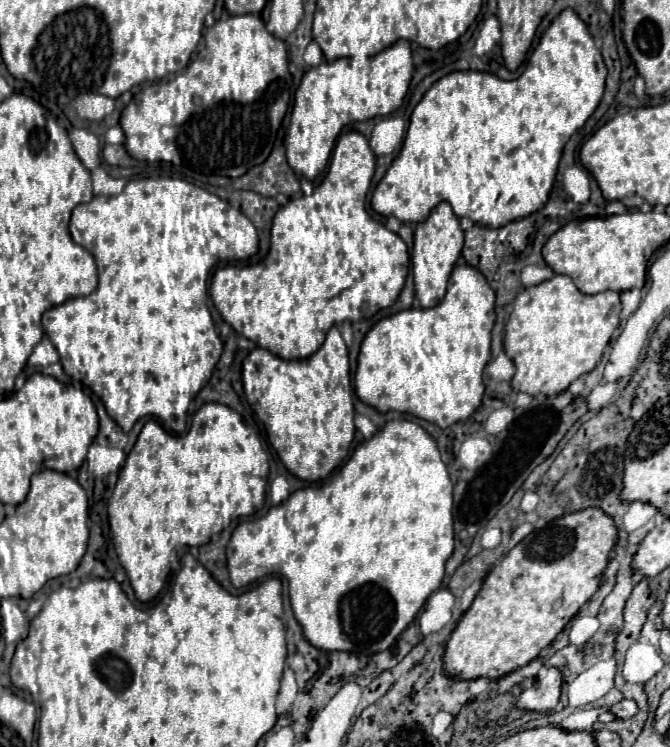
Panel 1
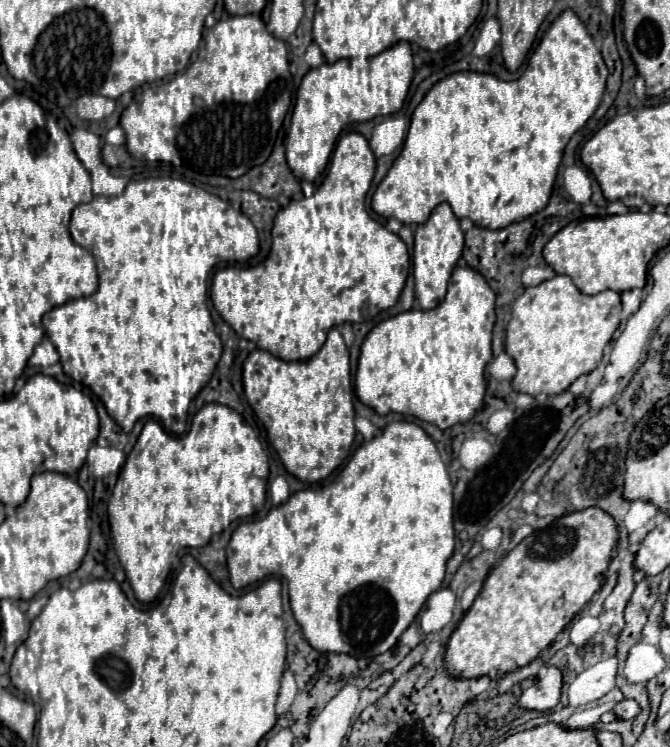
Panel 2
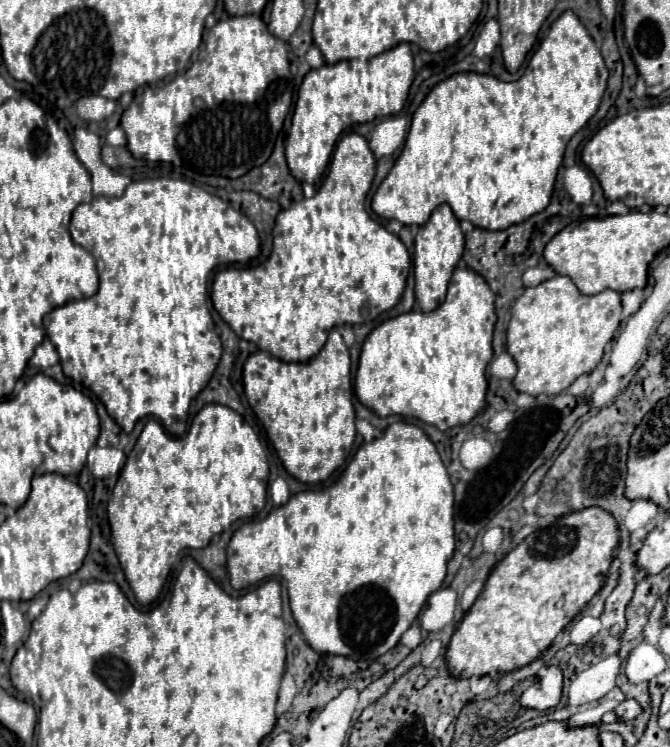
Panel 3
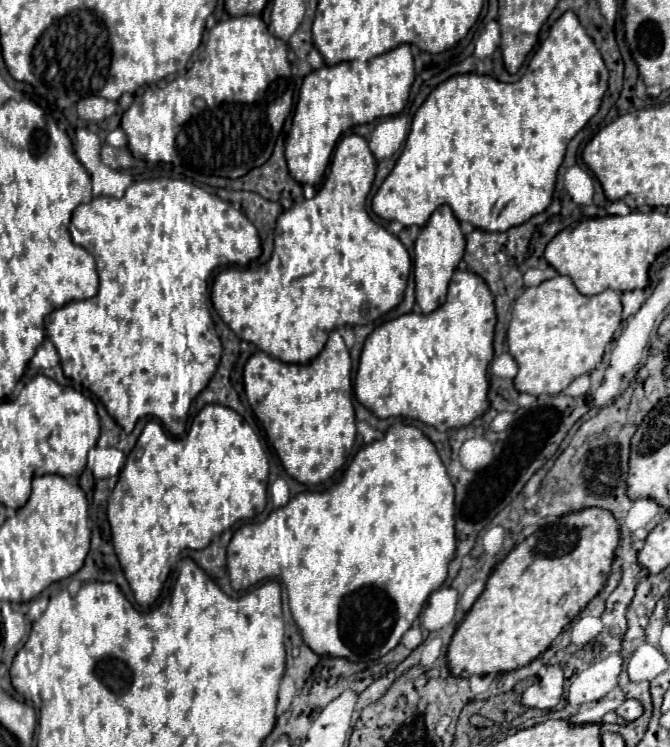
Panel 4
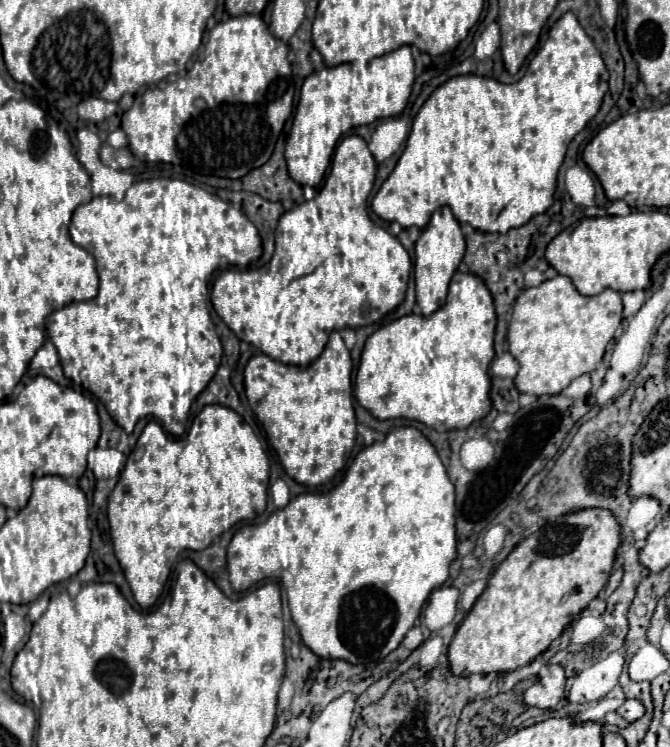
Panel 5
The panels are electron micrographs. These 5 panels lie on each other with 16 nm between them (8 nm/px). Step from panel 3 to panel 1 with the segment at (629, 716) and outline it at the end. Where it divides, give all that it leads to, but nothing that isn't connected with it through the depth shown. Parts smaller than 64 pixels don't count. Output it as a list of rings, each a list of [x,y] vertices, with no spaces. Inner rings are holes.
[[[620,700],[620,702],[616,702],[612,706],[612,714],[616,718],[624,718],[626,720],[626,718],[632,718],[636,712],[638,712],[638,706],[636,706],[634,700]]]

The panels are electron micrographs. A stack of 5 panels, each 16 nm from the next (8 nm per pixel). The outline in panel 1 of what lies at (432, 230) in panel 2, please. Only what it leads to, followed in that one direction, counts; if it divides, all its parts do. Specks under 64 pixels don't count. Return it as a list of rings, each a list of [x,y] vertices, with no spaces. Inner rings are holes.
[[[440,202],[432,208],[430,216],[424,222],[416,224],[414,230],[414,250],[412,250],[412,274],[414,274],[414,290],[422,308],[432,308],[436,300],[444,298],[448,276],[462,252],[464,232],[460,228],[458,216],[452,212],[448,202]]]

